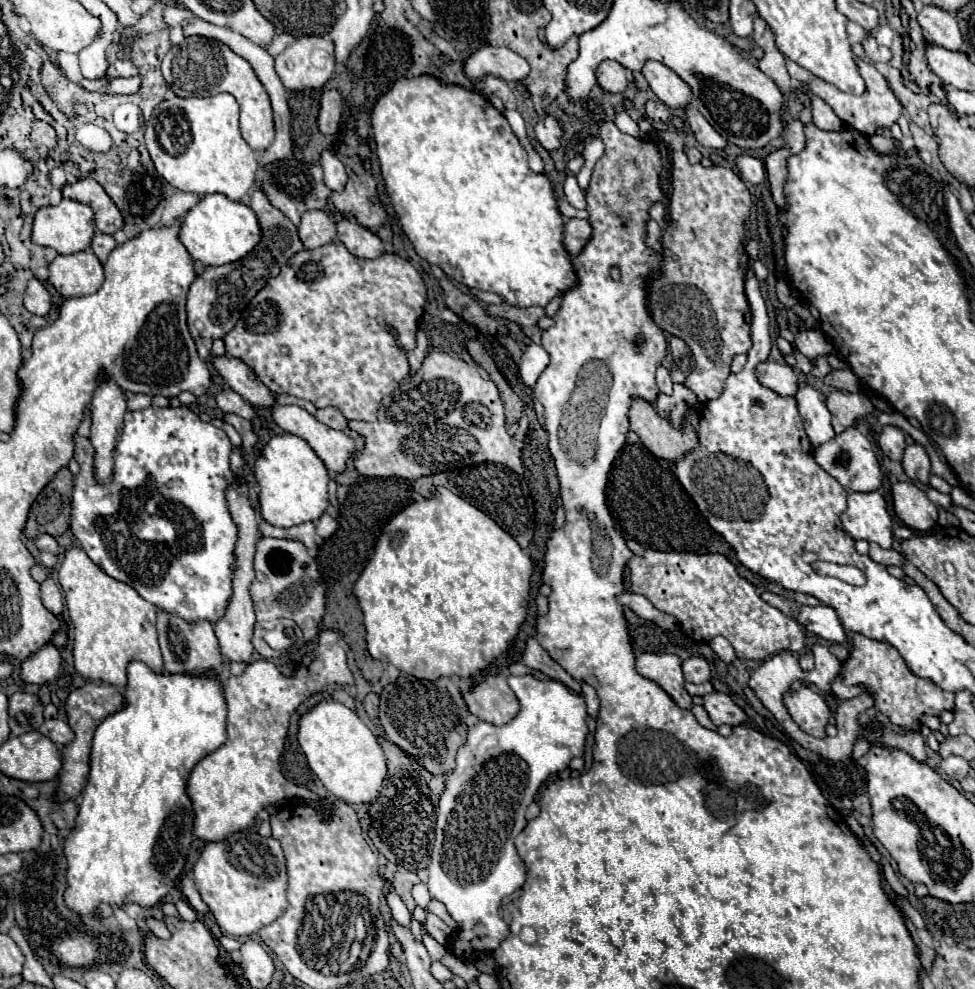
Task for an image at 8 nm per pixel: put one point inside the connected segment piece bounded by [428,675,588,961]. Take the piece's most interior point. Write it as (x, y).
(473, 864)

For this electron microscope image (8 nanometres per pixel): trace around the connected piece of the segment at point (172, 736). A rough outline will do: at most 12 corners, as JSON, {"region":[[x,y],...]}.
{"region":[[126,669],[64,843],[80,915],[154,907],[226,741],[216,675]]}

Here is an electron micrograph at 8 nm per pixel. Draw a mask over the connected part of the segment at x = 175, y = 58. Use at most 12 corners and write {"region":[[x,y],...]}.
{"region":[[188,37],[162,59],[182,99],[230,93],[240,133],[274,139],[268,93],[250,63],[212,39]]}

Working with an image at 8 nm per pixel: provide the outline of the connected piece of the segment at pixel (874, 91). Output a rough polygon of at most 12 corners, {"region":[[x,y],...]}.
{"region":[[786,61],[792,79],[824,99],[842,121],[874,135],[902,105],[870,61],[856,65],[866,91],[844,93]]}

